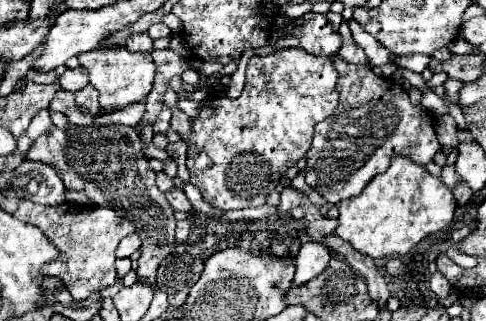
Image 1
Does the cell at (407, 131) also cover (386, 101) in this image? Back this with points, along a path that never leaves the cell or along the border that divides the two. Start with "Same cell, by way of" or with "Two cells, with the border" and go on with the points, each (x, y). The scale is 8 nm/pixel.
Same cell, by way of (405, 118)

